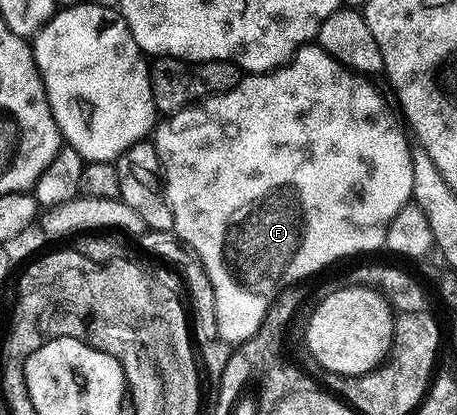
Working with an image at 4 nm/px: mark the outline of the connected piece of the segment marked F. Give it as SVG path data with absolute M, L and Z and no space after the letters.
M307 44L301 46L294 57L286 63L285 66L278 67L277 70L269 70L266 74L251 74L247 73L236 84L236 88L232 88L223 94L216 94L213 98L205 99L195 105L187 106L184 110L178 110L172 115L163 117L161 121L155 125L152 131L152 141L158 159L162 161L162 180L166 192L166 202L172 208L172 216L174 217L173 231L196 252L196 256L204 264L204 268L208 272L208 280L212 280L212 292L216 292L216 324L220 328L220 336L224 341L231 344L239 344L249 337L252 337L255 332L260 328L260 324L265 319L268 308L272 304L275 294L283 290L285 286L292 286L301 283L302 278L306 278L309 274L314 274L317 270L322 270L325 266L330 266L333 262L338 262L341 258L350 258L353 254L366 254L369 250L382 250L386 244L386 230L390 226L390 222L396 216L396 212L400 212L400 208L404 208L413 199L414 193L412 192L412 156L410 155L412 144L406 140L405 134L402 132L401 125L394 126L394 116L386 107L386 102L382 99L382 94L373 86L373 81L370 81L363 75L354 73L353 70L346 69L341 66L338 61L332 56L328 56L323 52L322 47L317 44Z

